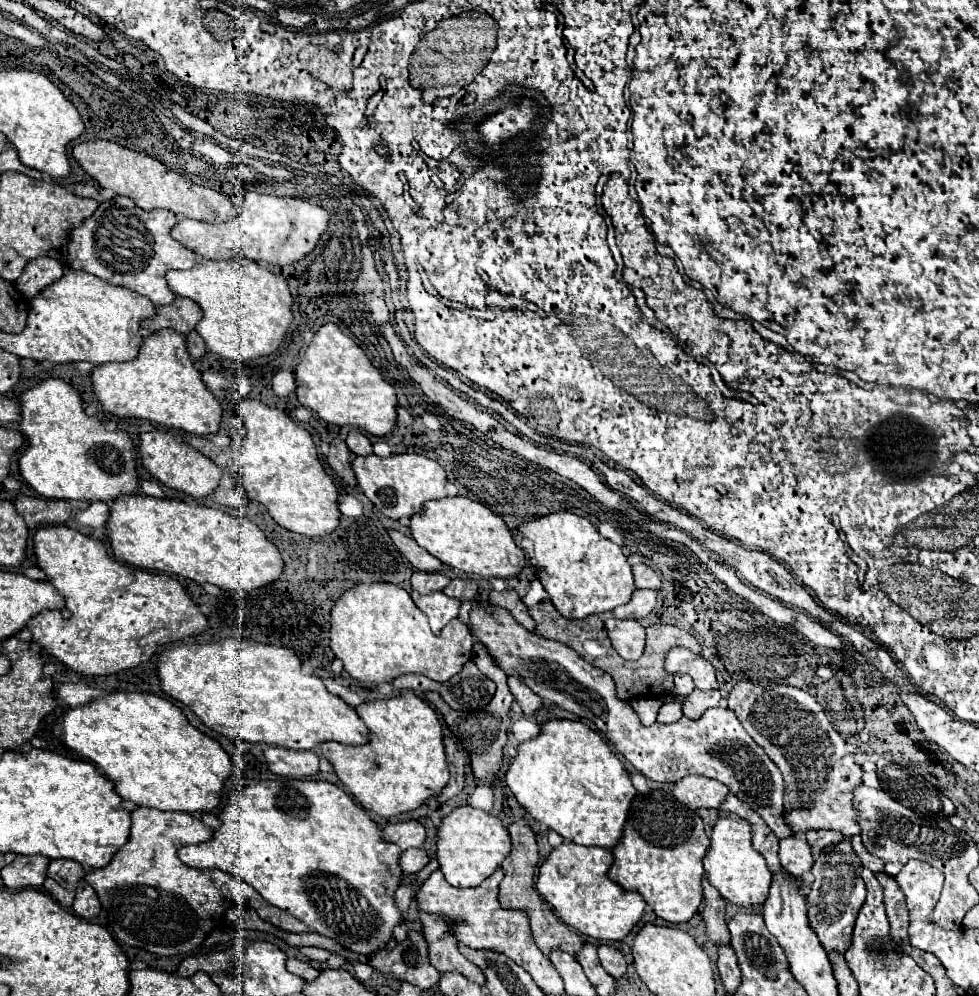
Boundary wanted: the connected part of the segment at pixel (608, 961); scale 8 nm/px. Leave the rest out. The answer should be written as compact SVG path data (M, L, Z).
M608 944L600 946L600 948L598 948L598 956L600 956L600 962L602 962L604 970L606 970L610 976L620 978L620 976L626 972L626 966L628 966L628 964L626 964L622 952L616 950L614 946L608 946Z

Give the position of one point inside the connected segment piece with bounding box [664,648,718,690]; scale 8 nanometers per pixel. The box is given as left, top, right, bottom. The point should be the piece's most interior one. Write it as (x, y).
(701, 671)

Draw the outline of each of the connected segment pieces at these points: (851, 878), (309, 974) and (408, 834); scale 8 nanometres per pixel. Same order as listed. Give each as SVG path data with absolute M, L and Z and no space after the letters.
M842 840L840 844L832 844L824 848L812 866L814 884L806 896L808 920L810 920L810 926L816 930L826 952L828 950L844 952L850 944L856 914L866 898L866 888L860 878L860 870L862 870L860 860L856 858L848 840Z
M288 958L288 960L286 960L286 968L288 968L292 974L296 974L296 976L300 976L300 978L304 978L304 980L314 980L314 978L318 976L318 970L316 970L316 968L312 968L308 962L298 960L298 958Z
M418 820L398 824L388 822L382 828L382 838L396 844L400 850L408 850L408 848L420 848L426 840L426 832Z

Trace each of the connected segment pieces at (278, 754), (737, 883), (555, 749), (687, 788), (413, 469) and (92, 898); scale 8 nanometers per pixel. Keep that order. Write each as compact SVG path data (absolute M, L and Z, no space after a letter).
M268 746L264 750L270 772L284 778L308 778L318 772L318 754L308 750L290 750L282 746Z
M718 810L718 820L710 834L710 848L702 860L708 882L722 894L722 898L738 906L762 904L768 898L768 888L772 882L772 874L768 872L762 854L752 848L750 836L752 834L746 820L738 818L738 814Z
M578 720L542 722L540 734L534 740L526 740L518 746L518 754L506 772L506 784L514 792L520 806L524 806L536 822L546 824L550 830L558 832L568 842L600 848L612 848L622 838L630 800L636 794L630 776L618 756L612 754L612 750L600 738L598 732Z
M688 776L674 784L672 794L692 810L718 808L728 794L728 786L704 776Z
M376 454L356 456L352 460L352 470L358 478L360 490L368 496L368 500L388 518L410 518L420 510L426 500L440 500L446 496L446 472L444 468L420 454L396 454L388 458L380 458Z
M84 880L78 882L78 888L76 888L76 898L74 898L74 904L72 904L74 912L86 920L98 916L100 912L100 900L94 892L92 886L88 886Z

